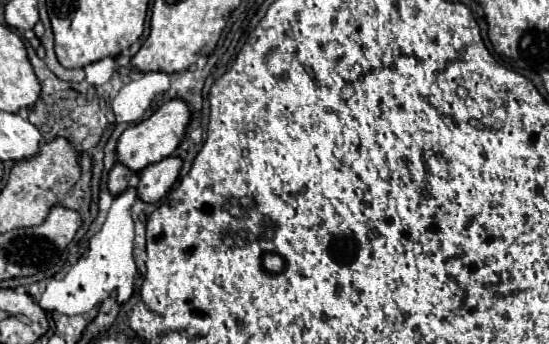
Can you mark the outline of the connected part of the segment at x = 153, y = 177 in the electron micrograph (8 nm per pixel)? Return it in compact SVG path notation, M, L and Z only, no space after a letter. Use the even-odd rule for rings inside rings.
M165 157L159 163L147 165L139 175L139 197L147 203L155 203L171 189L171 185L177 181L183 161L179 157Z

